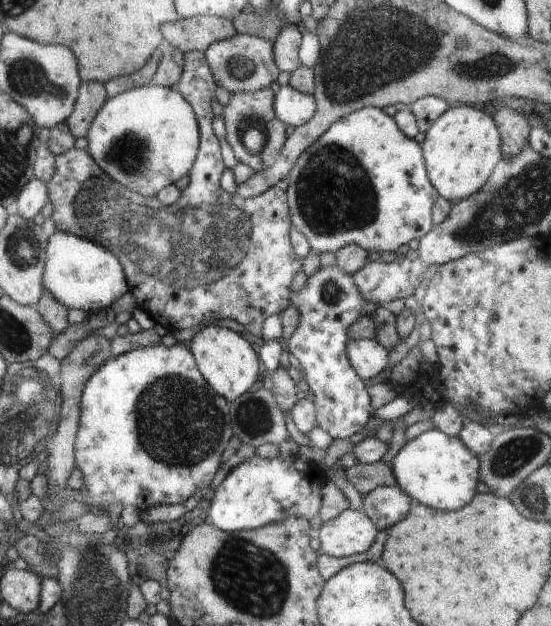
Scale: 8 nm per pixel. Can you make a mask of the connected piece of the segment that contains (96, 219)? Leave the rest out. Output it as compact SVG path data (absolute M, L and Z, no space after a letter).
M201 51L184 53L185 62L181 80L176 89L199 114L198 126L203 126L203 150L198 150L199 162L190 170L189 184L171 205L159 202L156 196L142 196L119 184L98 166L95 157L86 149L74 148L59 155L57 170L48 184L50 200L54 204L53 218L57 230L91 239L106 247L125 267L126 281L138 308L151 316L170 332L195 325L209 324L231 318L243 328L262 336L263 323L268 316L280 314L290 305L290 289L293 278L301 272L303 259L294 250L290 237L293 228L290 205L286 192L277 185L258 197L241 198L239 194L227 194L219 190L219 174L225 172L221 158L221 146L211 130L211 98L215 96L215 82L211 76L206 54Z

